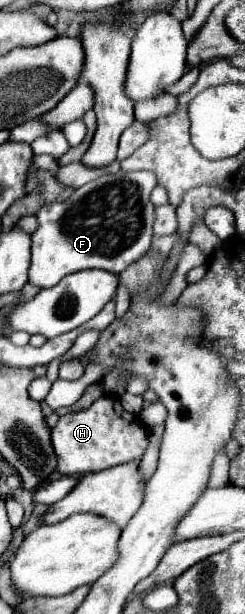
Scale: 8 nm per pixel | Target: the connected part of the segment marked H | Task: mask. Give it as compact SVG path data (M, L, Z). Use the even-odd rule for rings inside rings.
M101 397L85 411L63 415L53 427L51 441L57 453L57 471L61 475L83 475L141 459L147 437L147 427L133 413L127 413L115 397Z

